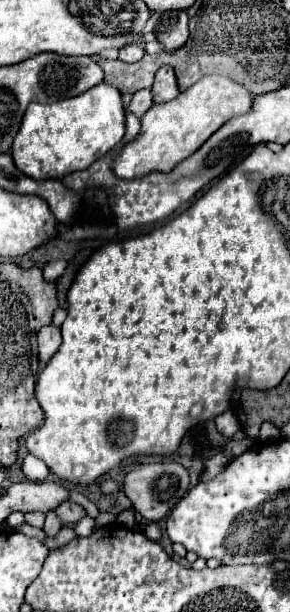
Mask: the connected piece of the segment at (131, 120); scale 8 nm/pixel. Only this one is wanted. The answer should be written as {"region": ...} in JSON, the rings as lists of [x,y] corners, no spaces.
{"region":[[[126,110],[126,134],[122,138],[122,144],[124,142],[132,142],[134,136],[138,136],[138,134],[140,134],[140,118]]]}

